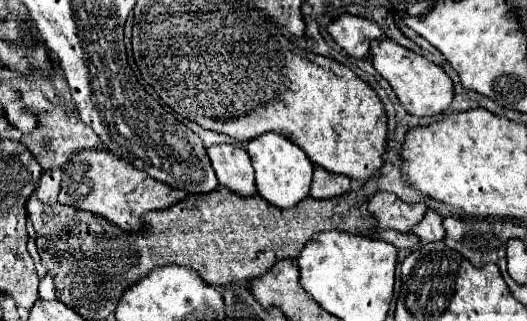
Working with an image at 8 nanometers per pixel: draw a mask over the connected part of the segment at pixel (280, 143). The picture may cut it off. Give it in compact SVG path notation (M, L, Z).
M264 133L248 143L248 155L252 159L252 167L256 171L256 191L262 199L276 207L292 207L308 197L308 189L312 183L312 169L314 165L308 161L306 153L288 141L284 135Z

